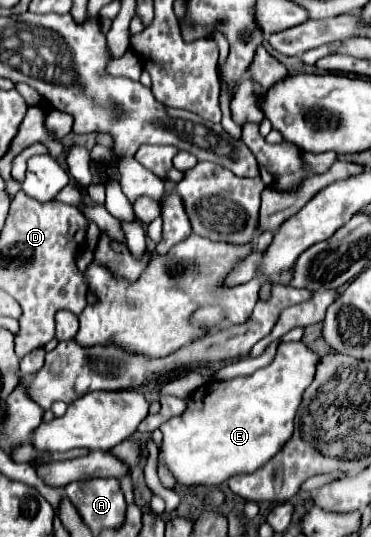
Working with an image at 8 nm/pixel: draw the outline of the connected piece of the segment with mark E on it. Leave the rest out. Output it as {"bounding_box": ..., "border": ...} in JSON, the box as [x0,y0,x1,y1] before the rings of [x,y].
{"bounding_box":[158,342,320,486],"border":[[[282,342],[278,352],[266,368],[250,376],[236,376],[230,380],[212,380],[200,386],[186,398],[186,410],[160,426],[162,442],[158,448],[158,468],[166,466],[180,486],[220,486],[236,474],[252,474],[268,462],[292,436],[292,422],[302,400],[302,392],[314,380],[320,356],[304,342]]]}

